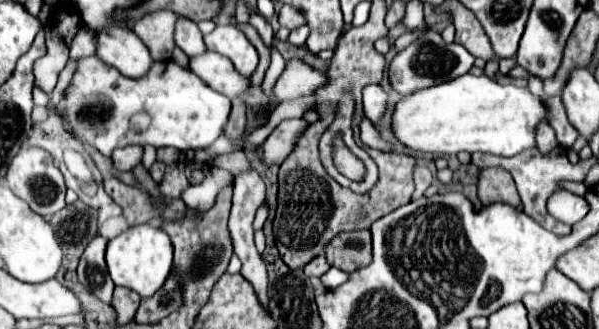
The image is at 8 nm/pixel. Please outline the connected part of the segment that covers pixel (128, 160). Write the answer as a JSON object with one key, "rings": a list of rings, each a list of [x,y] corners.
{"rings":[[[128,145],[128,147],[116,149],[112,153],[112,165],[120,173],[132,171],[142,161],[142,153],[144,153],[144,149],[140,145]]]}

